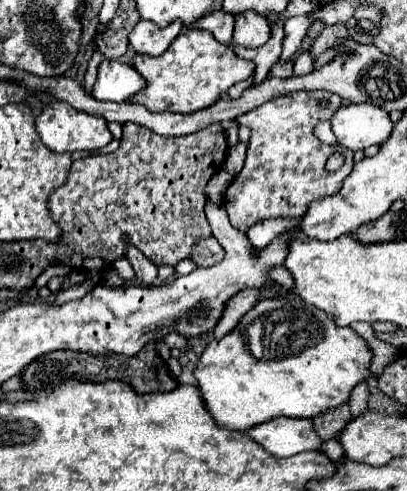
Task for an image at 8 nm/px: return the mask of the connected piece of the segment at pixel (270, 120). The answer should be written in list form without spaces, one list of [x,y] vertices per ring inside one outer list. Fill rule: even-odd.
[[[289,92],[277,96],[237,118],[241,126],[251,128],[251,140],[247,146],[247,160],[243,170],[233,178],[231,186],[225,192],[225,210],[233,228],[247,232],[253,224],[267,218],[297,218],[303,216],[313,200],[333,196],[341,190],[343,180],[353,170],[353,152],[343,146],[321,144],[313,128],[319,120],[329,120],[331,114],[341,106],[341,98],[331,92]],[[321,100],[327,100],[327,106],[321,106]],[[333,152],[345,156],[345,164],[329,172],[325,162]]]

